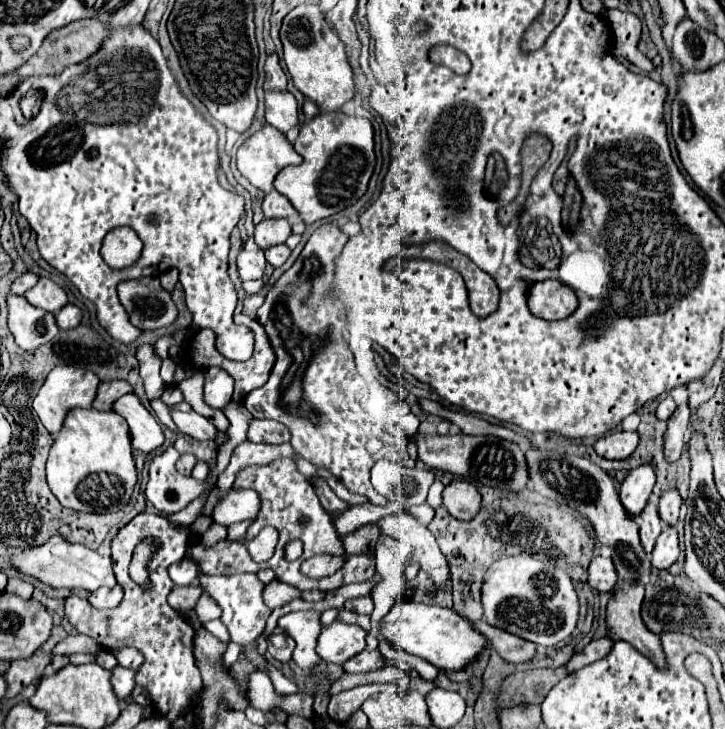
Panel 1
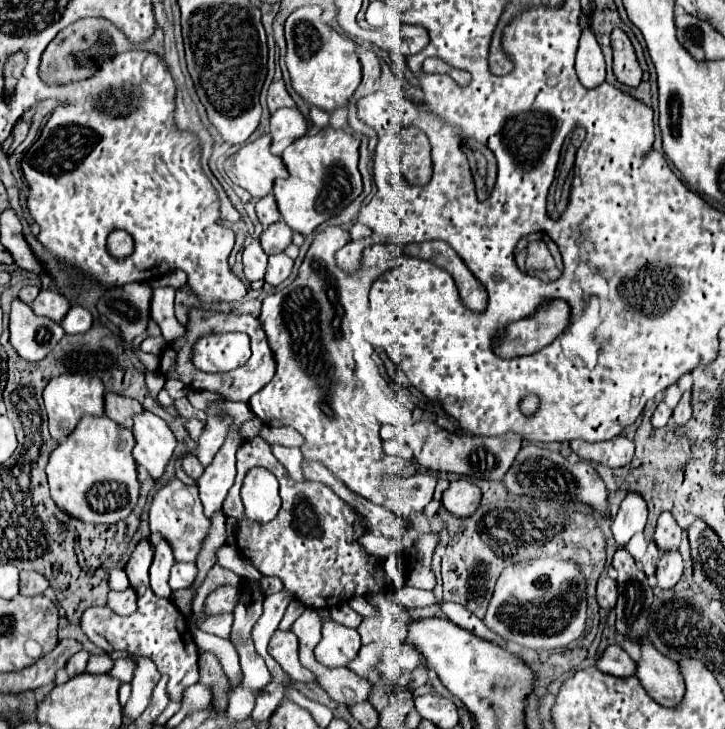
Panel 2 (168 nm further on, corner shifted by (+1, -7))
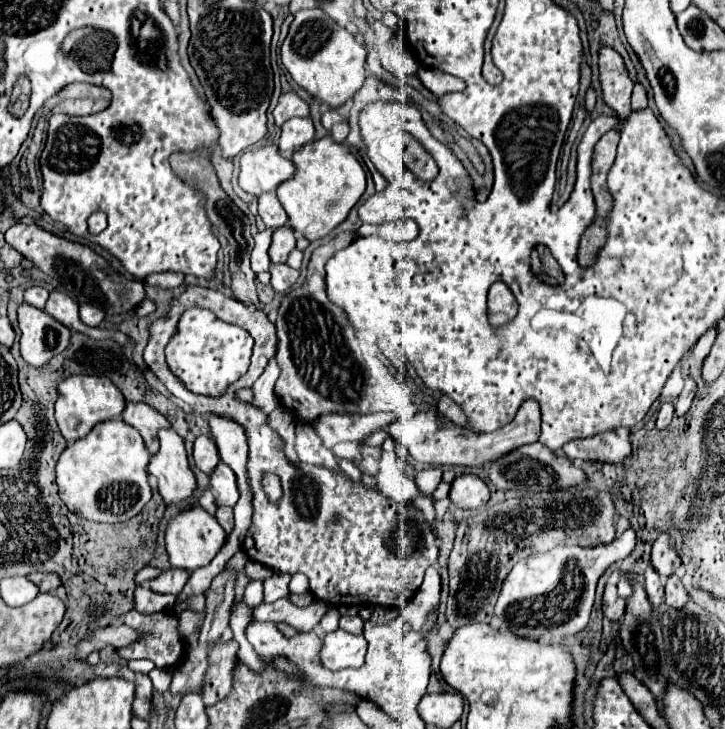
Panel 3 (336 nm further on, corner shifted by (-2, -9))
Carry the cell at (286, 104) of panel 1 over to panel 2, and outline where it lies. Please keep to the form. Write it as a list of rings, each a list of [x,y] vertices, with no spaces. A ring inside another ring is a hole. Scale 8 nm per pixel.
[[[279,109],[271,115],[271,137],[273,141],[281,139],[299,139],[307,133],[307,121],[299,109]]]

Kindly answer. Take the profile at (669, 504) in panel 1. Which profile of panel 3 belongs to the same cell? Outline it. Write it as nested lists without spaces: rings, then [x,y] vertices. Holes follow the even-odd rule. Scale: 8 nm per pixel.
[[[660,533],[660,537],[654,541],[652,547],[652,565],[654,569],[666,579],[672,573],[676,573],[680,569],[680,557],[676,553],[674,543],[670,543],[670,535],[668,533]]]

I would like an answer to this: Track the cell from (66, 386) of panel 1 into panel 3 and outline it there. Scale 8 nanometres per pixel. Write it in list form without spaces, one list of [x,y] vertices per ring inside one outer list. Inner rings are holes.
[[[72,375],[72,377],[64,379],[58,385],[56,421],[58,421],[58,427],[60,427],[62,437],[68,443],[74,443],[74,441],[86,437],[96,423],[120,417],[120,413],[124,411],[124,405],[126,405],[126,401],[124,401],[122,393],[116,389],[116,385],[108,377]]]

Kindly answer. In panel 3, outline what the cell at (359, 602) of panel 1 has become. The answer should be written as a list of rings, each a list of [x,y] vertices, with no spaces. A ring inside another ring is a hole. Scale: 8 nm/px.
[[[344,615],[340,617],[340,629],[354,633],[354,635],[362,635],[362,625],[364,621],[358,615]]]

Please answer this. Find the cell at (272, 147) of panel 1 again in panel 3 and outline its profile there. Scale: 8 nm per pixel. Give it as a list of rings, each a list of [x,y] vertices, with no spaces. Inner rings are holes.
[[[264,145],[244,151],[240,155],[238,183],[246,193],[260,197],[262,193],[276,191],[276,187],[294,175],[292,161],[278,155],[278,147]]]

